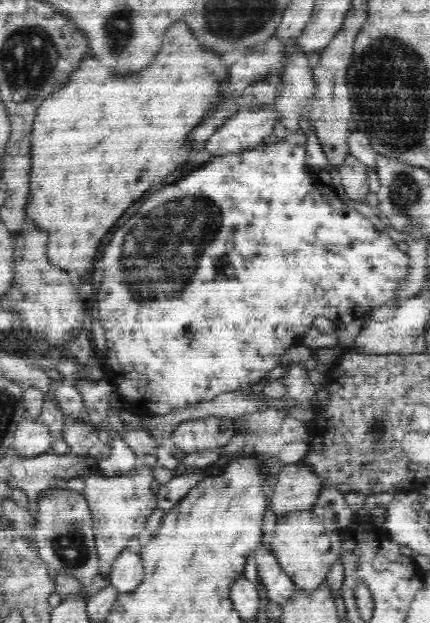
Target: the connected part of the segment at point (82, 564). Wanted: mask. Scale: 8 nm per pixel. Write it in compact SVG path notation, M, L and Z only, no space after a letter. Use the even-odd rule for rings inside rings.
M50 487L46 494L37 497L35 506L34 541L48 573L52 578L66 576L89 584L99 575L100 558L95 544L93 516L84 495L80 491Z

